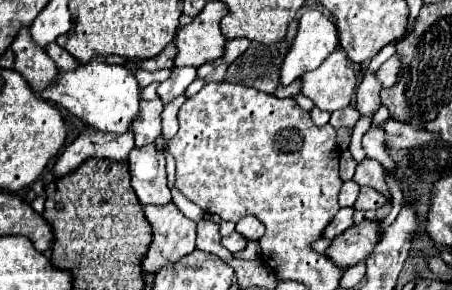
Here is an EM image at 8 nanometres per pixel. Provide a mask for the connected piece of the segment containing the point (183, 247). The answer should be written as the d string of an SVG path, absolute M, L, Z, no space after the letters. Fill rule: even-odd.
M173 202L167 206L145 206L143 212L153 228L153 242L141 260L143 274L173 266L195 250L195 222L183 216Z

